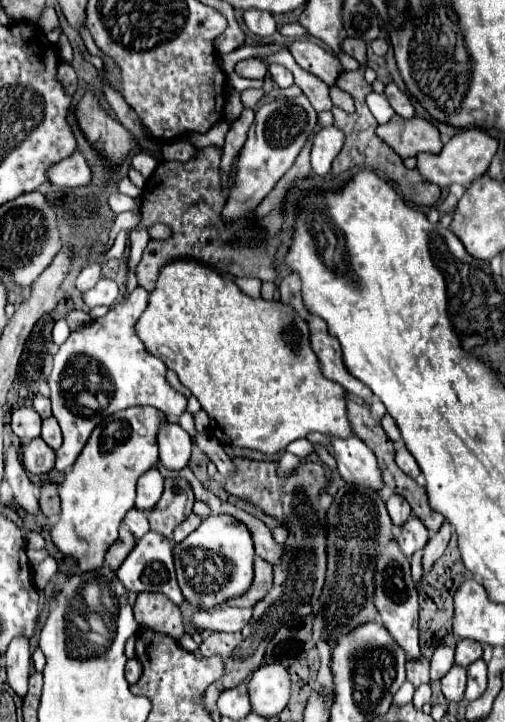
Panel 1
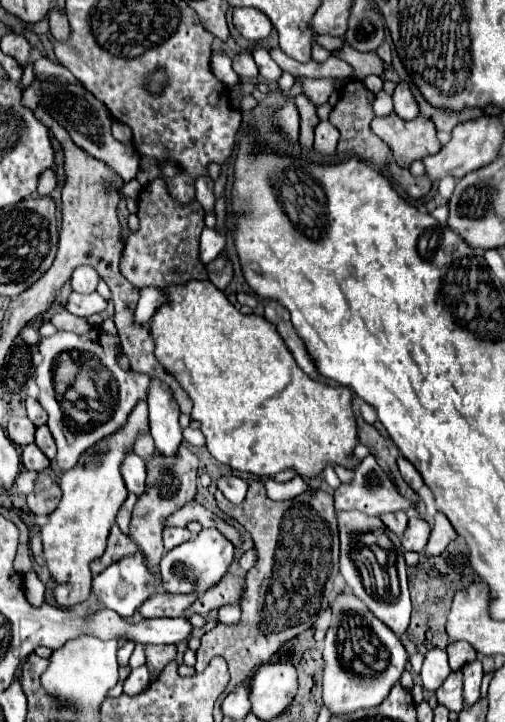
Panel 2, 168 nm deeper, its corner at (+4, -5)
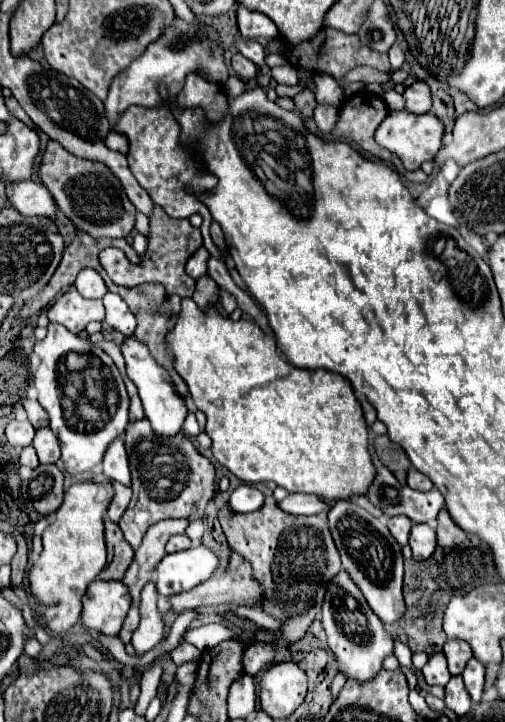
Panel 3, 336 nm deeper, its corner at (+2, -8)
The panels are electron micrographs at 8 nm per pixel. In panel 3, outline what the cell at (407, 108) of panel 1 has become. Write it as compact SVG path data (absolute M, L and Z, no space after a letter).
M413 83L407 87L407 91L403 93L405 95L405 109L415 113L415 115L421 115L421 113L429 113L431 111L431 93L429 93L429 87L427 83Z

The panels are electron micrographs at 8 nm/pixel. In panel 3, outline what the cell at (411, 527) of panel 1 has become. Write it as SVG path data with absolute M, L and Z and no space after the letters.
M413 525L409 545L413 549L413 557L417 561L429 559L437 547L437 535L435 529L429 525Z

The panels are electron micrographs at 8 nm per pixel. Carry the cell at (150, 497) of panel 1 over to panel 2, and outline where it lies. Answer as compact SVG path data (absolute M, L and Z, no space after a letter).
M127 454L127 458L123 460L123 480L125 486L131 494L141 496L145 492L145 480L147 480L147 468L145 468L145 460L139 458L137 454Z

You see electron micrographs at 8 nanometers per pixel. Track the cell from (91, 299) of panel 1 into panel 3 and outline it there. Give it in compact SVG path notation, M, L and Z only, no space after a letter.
M75 289L63 293L49 309L49 321L67 327L71 333L79 333L91 321L103 321L103 303L97 299L83 299Z

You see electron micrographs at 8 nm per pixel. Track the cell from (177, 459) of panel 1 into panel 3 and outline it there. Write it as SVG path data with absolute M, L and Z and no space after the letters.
M129 335L129 337L123 339L121 353L123 353L123 359L125 359L127 377L137 385L137 391L139 391L139 397L143 401L145 415L151 421L151 427L155 427L155 431L159 431L159 435L175 435L175 433L179 433L189 411L185 407L183 397L175 391L169 373L153 359L147 345L141 343L135 335Z

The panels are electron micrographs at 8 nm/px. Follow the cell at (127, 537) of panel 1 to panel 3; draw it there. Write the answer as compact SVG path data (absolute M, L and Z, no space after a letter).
M105 519L105 543L107 543L107 553L109 553L109 563L101 571L99 579L101 581L121 581L129 563L133 561L133 549L123 539L119 525L109 519Z

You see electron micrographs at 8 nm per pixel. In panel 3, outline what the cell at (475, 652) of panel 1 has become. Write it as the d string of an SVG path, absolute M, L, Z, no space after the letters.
M449 639L443 645L443 653L447 657L447 665L449 665L451 675L459 675L465 669L467 661L473 657L471 647L465 641L459 641L459 639Z

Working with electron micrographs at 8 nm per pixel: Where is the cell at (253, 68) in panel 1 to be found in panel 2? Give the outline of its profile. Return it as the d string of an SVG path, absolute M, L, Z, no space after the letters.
M249 52L239 54L239 56L233 58L233 70L235 70L241 78L245 78L245 80L259 76L257 64L255 64L255 60L253 60L253 56L251 56Z

